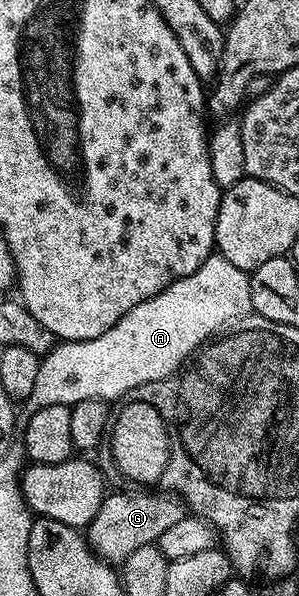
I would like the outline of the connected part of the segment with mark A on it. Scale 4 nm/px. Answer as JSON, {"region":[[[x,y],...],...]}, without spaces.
{"region":[[[210,256],[191,276],[175,280],[155,296],[135,304],[103,336],[78,342],[58,341],[41,358],[31,395],[22,401],[23,408],[16,413],[16,429],[23,432],[27,421],[42,408],[54,404],[72,408],[76,402],[92,398],[112,403],[131,392],[131,388],[163,380],[174,374],[206,338],[251,313],[249,274],[231,264],[231,260]]]}

